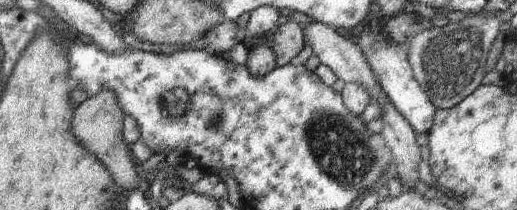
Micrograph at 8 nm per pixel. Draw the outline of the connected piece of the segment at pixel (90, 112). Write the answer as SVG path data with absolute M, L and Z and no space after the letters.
M102 88L96 95L88 97L75 110L72 116L73 134L83 146L94 154L111 173L122 192L141 187L142 173L135 165L135 159L130 153L122 137L124 112L119 106L117 95L108 88Z

